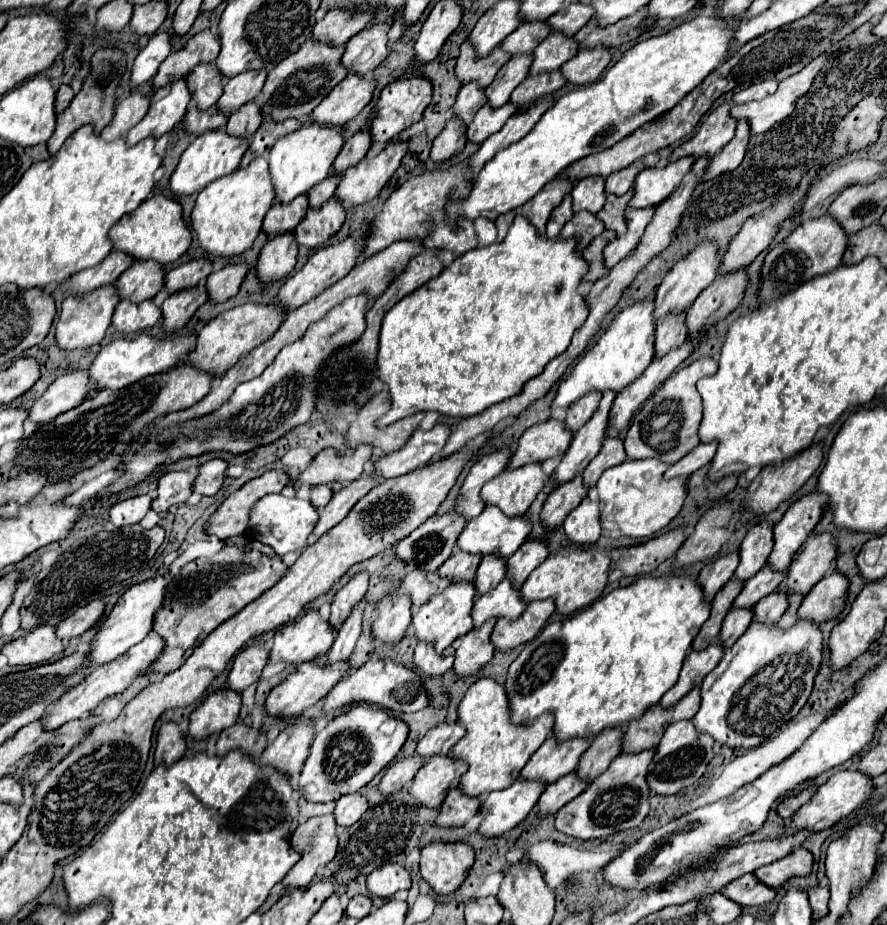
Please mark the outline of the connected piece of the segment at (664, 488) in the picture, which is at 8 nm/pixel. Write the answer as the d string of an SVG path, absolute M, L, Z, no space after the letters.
M626 460L618 466L608 468L596 482L596 492L600 498L600 518L604 530L620 530L626 536L650 536L672 522L672 518L682 510L688 494L688 478L664 480L664 472L670 466L656 460Z

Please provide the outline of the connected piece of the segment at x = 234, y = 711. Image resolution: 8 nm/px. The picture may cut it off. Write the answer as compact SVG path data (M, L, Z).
M230 688L216 690L208 694L208 698L190 714L190 730L188 734L196 740L202 740L214 732L222 732L238 722L242 698L238 692L230 692Z

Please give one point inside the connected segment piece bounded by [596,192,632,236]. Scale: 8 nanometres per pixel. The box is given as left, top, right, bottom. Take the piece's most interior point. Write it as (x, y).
(612, 214)

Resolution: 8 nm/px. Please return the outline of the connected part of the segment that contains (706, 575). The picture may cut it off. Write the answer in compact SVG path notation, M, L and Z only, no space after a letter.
M730 552L726 556L720 556L720 558L708 562L702 568L702 572L698 576L698 582L702 584L704 594L706 594L708 600L712 600L714 594L734 576L734 570L738 566L738 560L740 560L738 552Z

